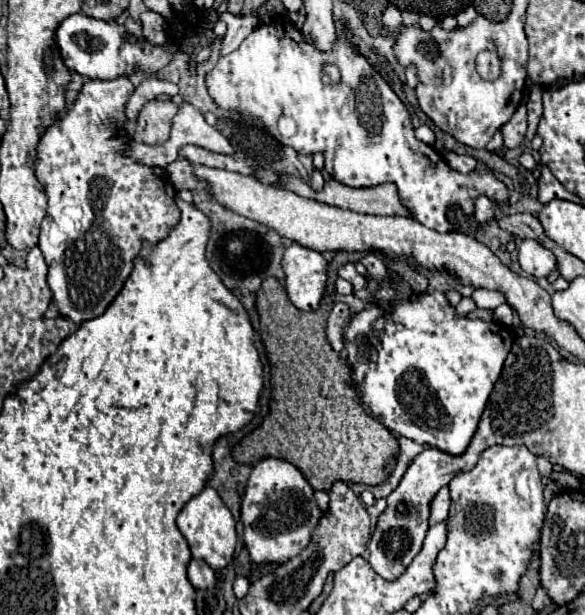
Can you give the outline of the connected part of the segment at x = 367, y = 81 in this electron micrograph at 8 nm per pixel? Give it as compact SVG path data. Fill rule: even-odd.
M275 18L271 22L261 22L243 42L241 46L221 56L217 66L207 74L205 80L207 92L213 98L213 102L227 110L237 112L245 122L253 120L259 128L265 128L271 136L275 136L285 146L291 146L297 150L297 138L337 138L339 146L333 156L333 168L331 176L347 186L363 188L363 186L375 186L383 182L395 182L399 188L401 202L411 210L411 218L421 222L423 226L437 230L437 232L451 232L453 226L447 220L447 206L457 204L465 214L473 212L473 202L479 194L485 194L497 202L507 202L509 192L501 180L497 180L487 166L477 166L471 174L459 174L453 168L447 166L443 156L439 152L423 142L419 142L413 134L411 116L405 108L405 104L399 100L399 96L393 92L389 82L379 74L375 66L353 46L351 34L347 28L347 20L341 18L337 22L337 40L333 44L333 50L319 50L315 48L305 34L287 18ZM327 64L333 64L341 72L341 80L335 84L323 82L323 68ZM281 116L291 118L297 124L297 132L289 138L281 136L277 130L277 122Z

